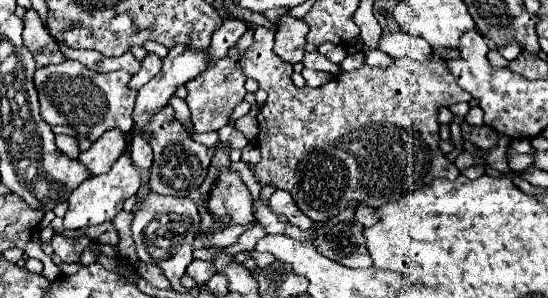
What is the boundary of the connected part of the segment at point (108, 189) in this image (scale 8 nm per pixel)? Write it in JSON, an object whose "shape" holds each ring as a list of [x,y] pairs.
{"shape":[[[134,130],[126,132],[128,148],[114,162],[114,166],[110,168],[110,172],[100,174],[100,176],[90,176],[88,180],[84,180],[84,184],[80,184],[70,194],[70,198],[68,198],[68,210],[64,214],[64,228],[78,230],[78,228],[88,228],[88,226],[96,226],[96,224],[102,224],[102,222],[110,222],[122,210],[124,200],[138,192],[138,188],[140,188],[140,172],[138,172],[138,168],[134,168],[134,162],[130,160],[130,144],[132,144],[134,134],[136,134]]]}

